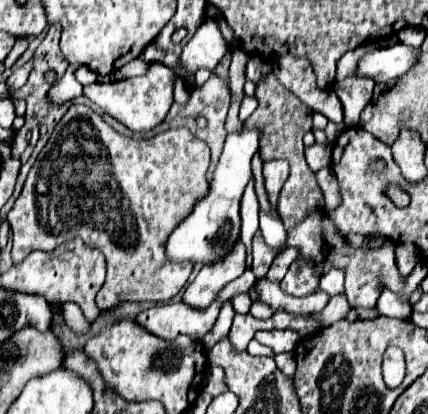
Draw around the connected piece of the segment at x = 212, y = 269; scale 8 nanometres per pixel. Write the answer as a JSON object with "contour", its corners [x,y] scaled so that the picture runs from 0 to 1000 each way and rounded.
{"contour":[[[565,580],[547,589],[547,599],[528,614],[528,623],[495,633],[491,643],[472,643],[453,681],[430,705],[430,729],[453,744],[491,739],[505,710],[542,676],[565,667],[575,652],[575,599]]]}

